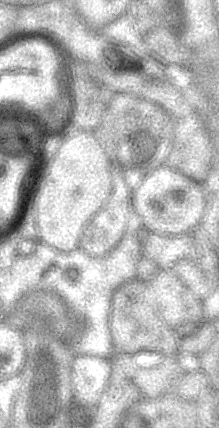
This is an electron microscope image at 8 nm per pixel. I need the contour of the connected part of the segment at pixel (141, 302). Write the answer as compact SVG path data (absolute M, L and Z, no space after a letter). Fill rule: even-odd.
M135 278L121 285L114 292L111 301L110 330L114 354L155 351L168 356L181 357L174 329L166 323L159 312L149 281Z

